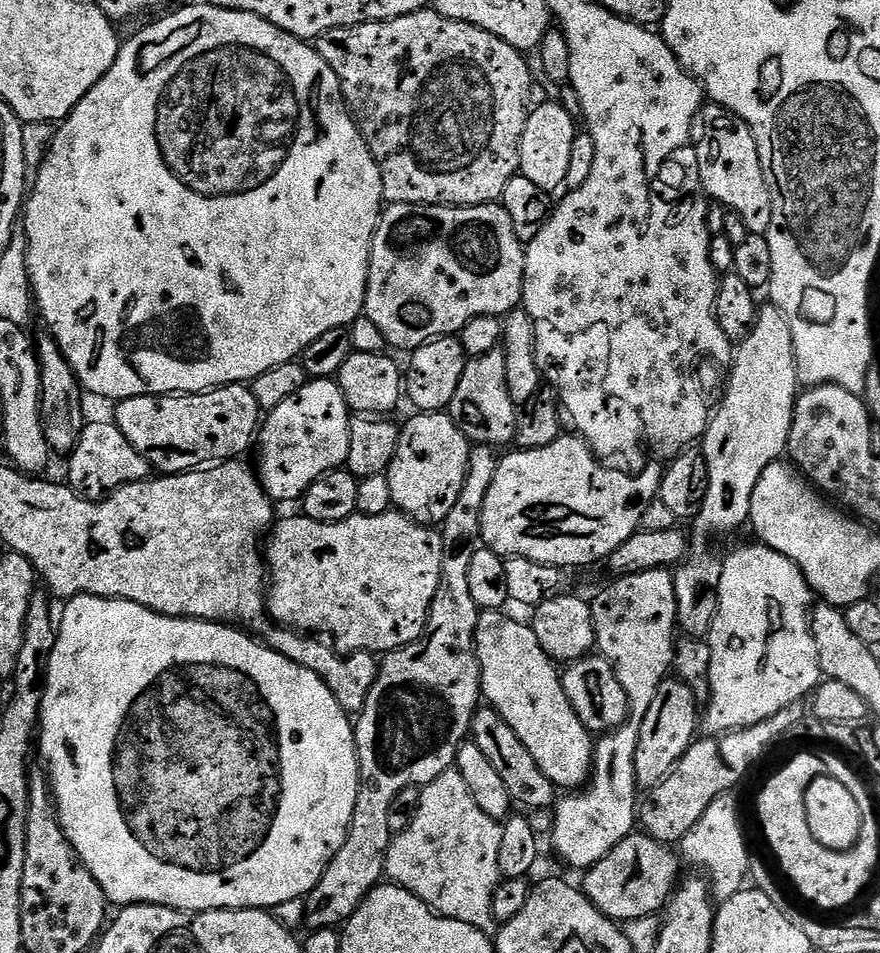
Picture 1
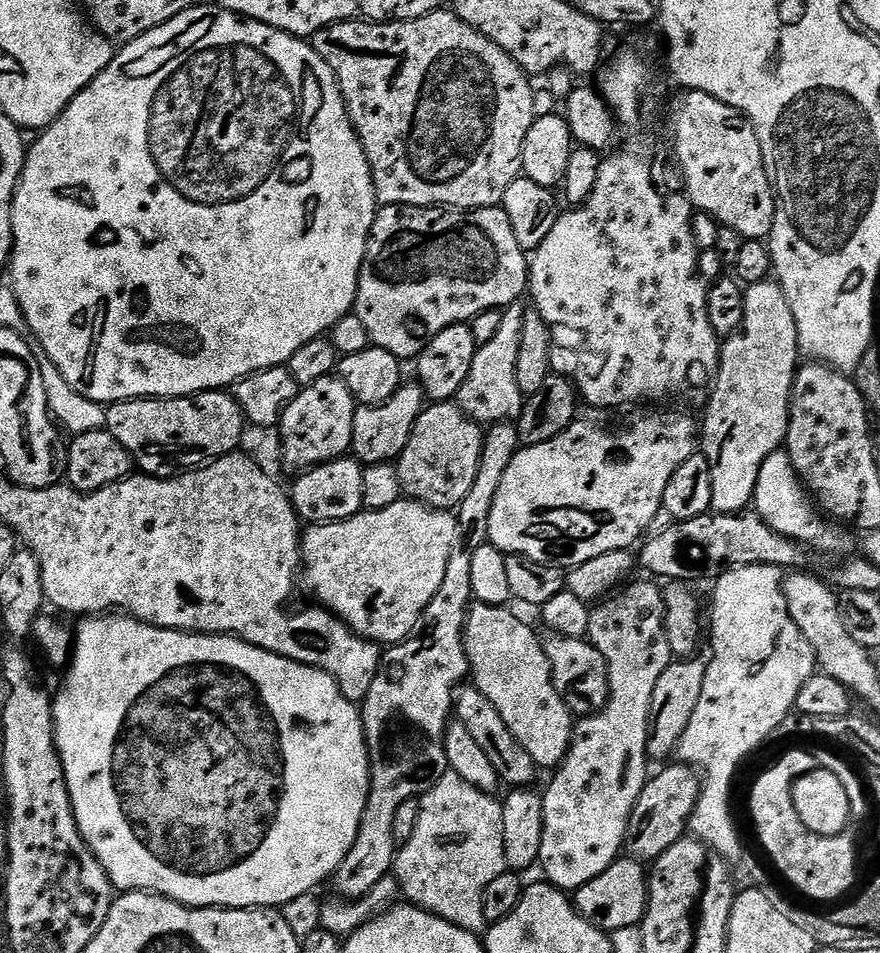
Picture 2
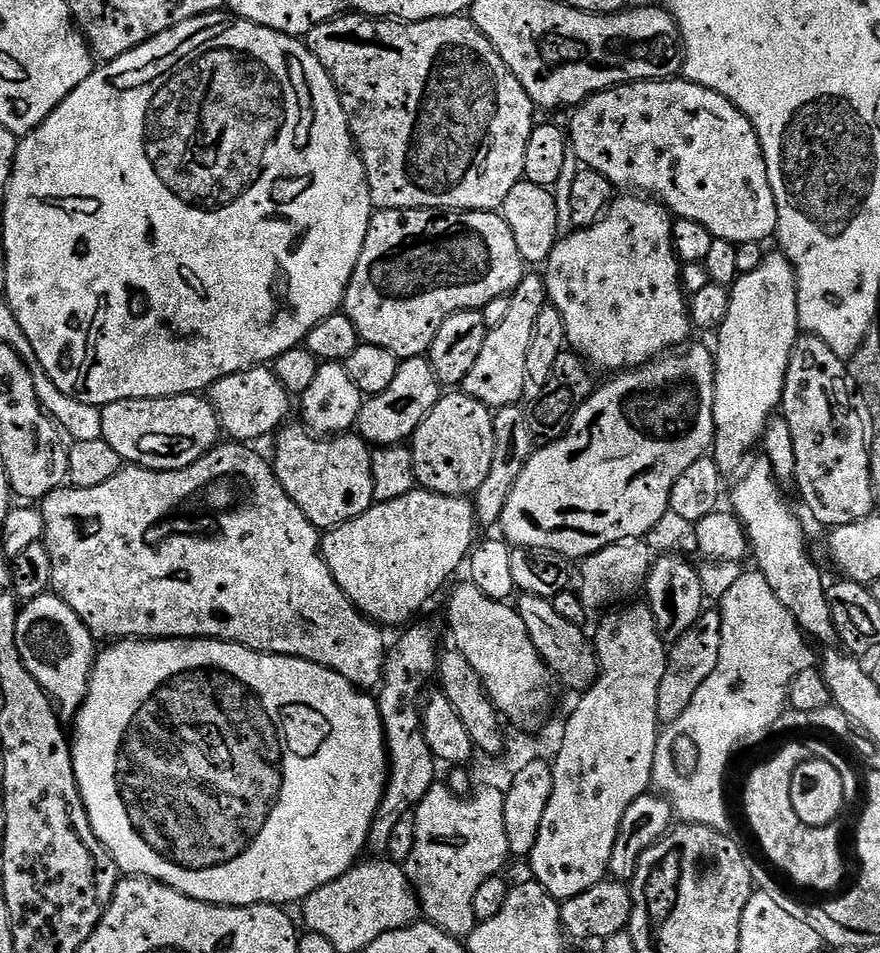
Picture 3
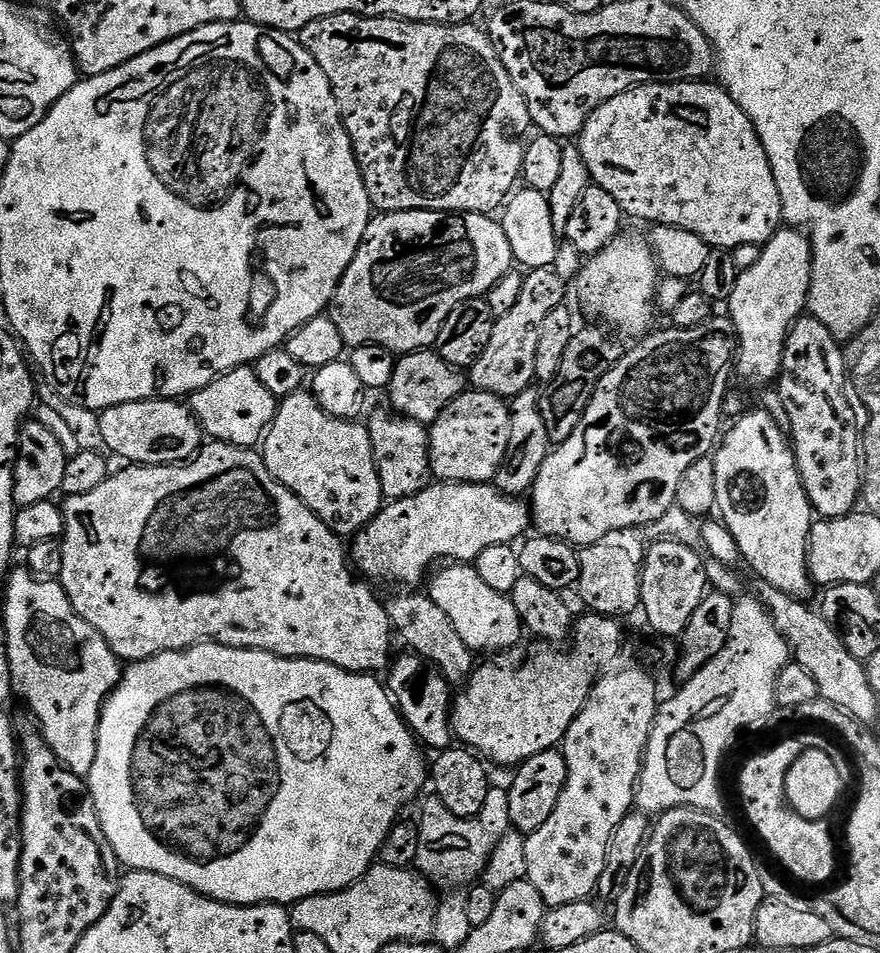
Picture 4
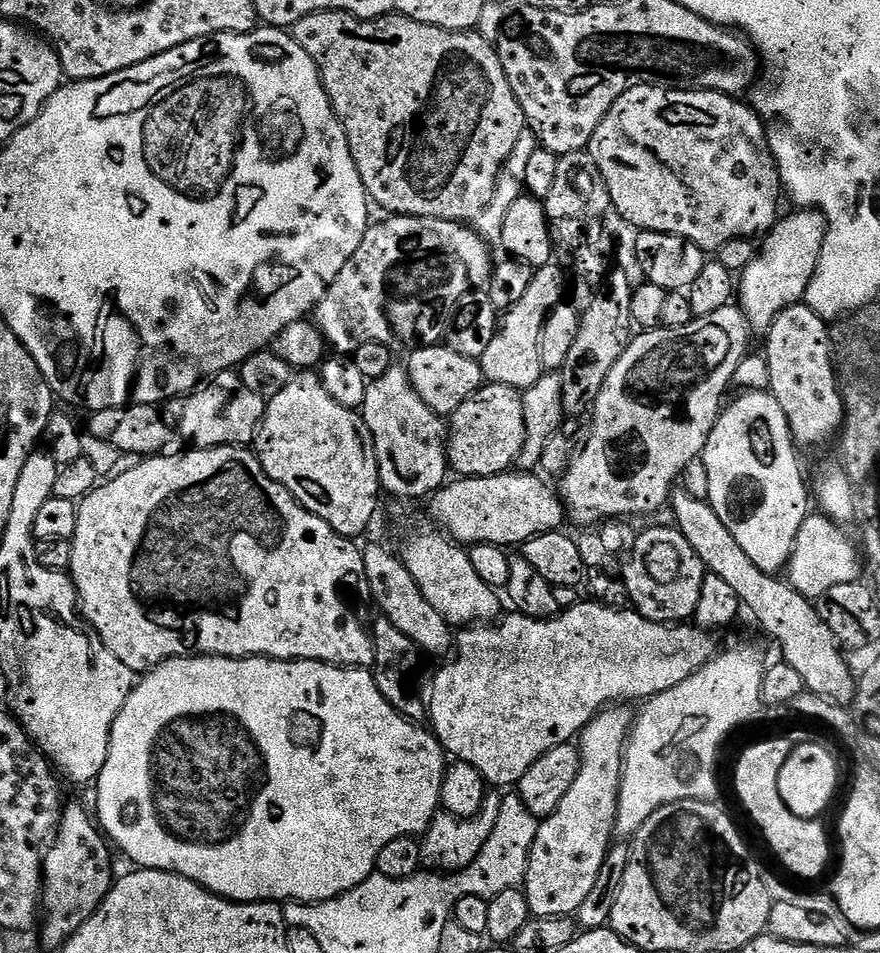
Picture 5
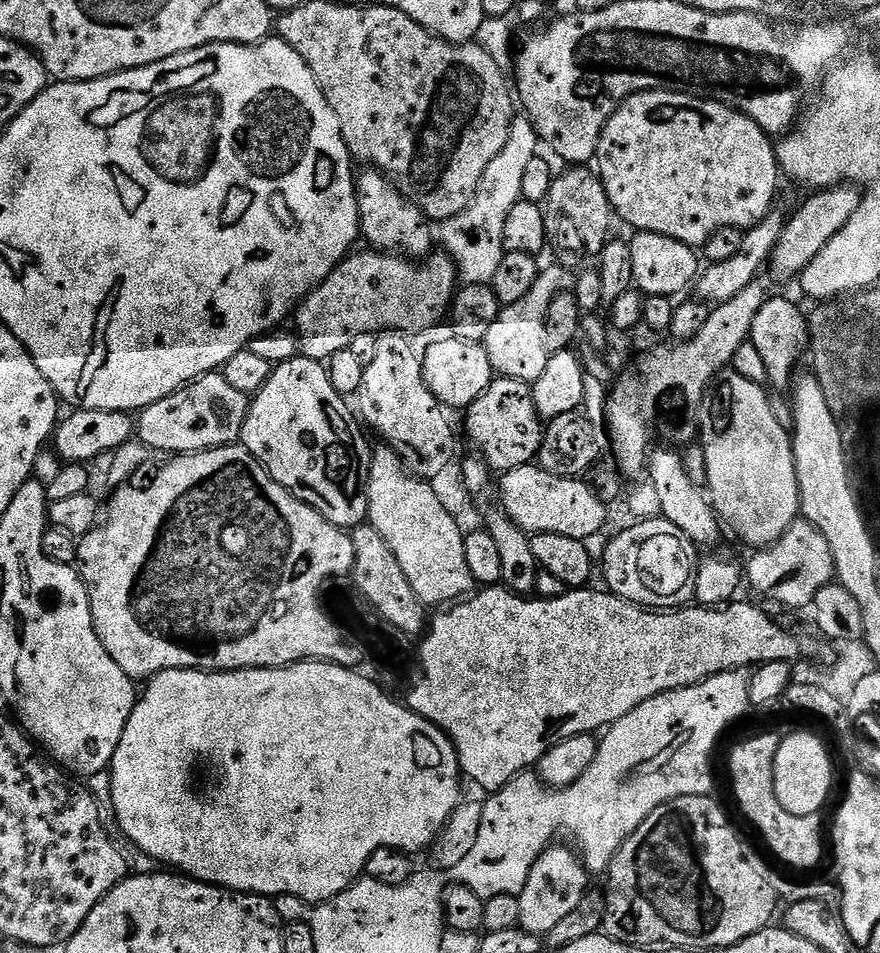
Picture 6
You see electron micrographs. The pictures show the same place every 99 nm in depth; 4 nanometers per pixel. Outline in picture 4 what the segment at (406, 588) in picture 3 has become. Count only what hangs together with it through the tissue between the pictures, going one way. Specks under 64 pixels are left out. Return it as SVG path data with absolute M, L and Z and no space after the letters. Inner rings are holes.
M432 482L410 498L385 503L379 514L362 531L357 532L351 541L350 560L357 569L360 567L369 576L369 578L367 577L369 581L389 580L392 584L400 584L396 586L416 586L419 585L416 583L424 575L426 575L425 577L429 575L428 567L431 564L439 565L444 561L474 562L478 558L478 554L482 554L482 550L486 550L486 546L515 545L525 535L523 532L527 528L530 528L529 505L523 499L502 494L491 483L446 484Z

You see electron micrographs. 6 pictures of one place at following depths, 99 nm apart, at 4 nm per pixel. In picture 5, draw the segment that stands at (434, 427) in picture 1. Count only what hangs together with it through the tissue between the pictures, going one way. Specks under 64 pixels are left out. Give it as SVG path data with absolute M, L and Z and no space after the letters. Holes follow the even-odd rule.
M485 383L447 421L448 467L457 477L498 476L515 465L526 438L524 398L519 388Z

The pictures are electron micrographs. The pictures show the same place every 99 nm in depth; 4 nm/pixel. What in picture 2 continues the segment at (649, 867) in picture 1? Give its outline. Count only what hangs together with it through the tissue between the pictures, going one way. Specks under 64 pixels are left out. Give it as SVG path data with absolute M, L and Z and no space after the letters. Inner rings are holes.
M618 858L598 878L586 882L586 886L575 889L576 911L586 918L595 928L609 934L623 927L634 927L643 921L644 911L648 908L648 878L645 865L639 860Z

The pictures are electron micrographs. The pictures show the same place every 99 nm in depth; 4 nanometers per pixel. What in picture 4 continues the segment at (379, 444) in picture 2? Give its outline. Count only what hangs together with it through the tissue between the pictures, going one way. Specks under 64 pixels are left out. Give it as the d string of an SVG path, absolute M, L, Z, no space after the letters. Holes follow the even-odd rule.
M425 350L422 352L405 352L396 361L394 378L388 384L386 395L393 409L399 415L417 420L419 424L431 426L434 421L466 391L466 376L461 369L450 366L435 352Z

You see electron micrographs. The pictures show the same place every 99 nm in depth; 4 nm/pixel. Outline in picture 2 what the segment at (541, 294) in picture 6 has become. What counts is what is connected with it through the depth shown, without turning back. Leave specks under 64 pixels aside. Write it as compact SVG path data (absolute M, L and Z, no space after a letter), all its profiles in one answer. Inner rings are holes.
M517 302L502 311L502 322L490 342L479 345L470 365L470 374L462 382L462 390L454 397L464 413L481 426L515 422L524 409L525 396L518 390L518 346L522 346L522 320L525 305Z

